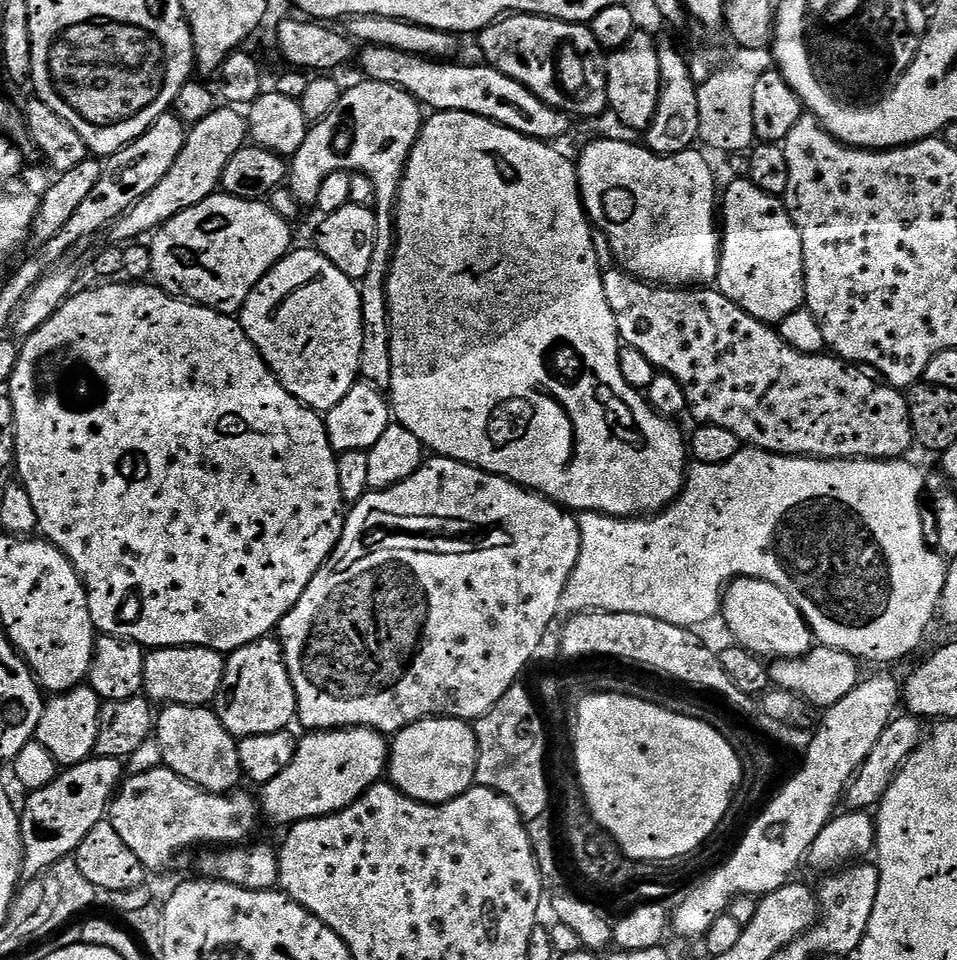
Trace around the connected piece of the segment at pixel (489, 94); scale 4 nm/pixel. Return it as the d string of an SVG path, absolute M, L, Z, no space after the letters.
M369 44L361 47L358 52L358 64L364 71L363 75L369 80L378 80L383 84L393 84L402 90L411 93L416 100L419 100L425 109L432 112L469 112L478 114L482 118L492 120L496 124L501 124L504 128L514 130L523 136L529 136L531 140L543 140L545 142L556 142L559 136L564 136L571 130L574 124L573 117L567 112L562 112L558 108L551 108L544 101L540 100L522 82L502 74L498 69L480 64L452 64L456 62L441 62L436 58L425 58L422 56L412 56L402 50L390 50L386 46Z

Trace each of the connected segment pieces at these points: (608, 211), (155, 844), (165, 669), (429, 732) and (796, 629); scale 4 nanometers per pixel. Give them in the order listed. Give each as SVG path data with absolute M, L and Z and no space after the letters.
M596 140L584 148L584 153L578 159L578 179L580 181L580 199L584 202L584 210L589 221L597 229L600 228L608 235L608 244L616 255L615 263L635 276L637 280L647 280L657 286L708 286L717 279L720 271L721 233L718 231L718 188L712 177L712 168L708 160L697 150L687 150L672 155L660 155L652 152L647 146L627 144L624 140Z
M167 766L129 775L119 785L106 813L107 823L118 830L118 838L142 861L145 869L164 868L179 852L201 846L240 846L252 836L258 816L258 800L245 790L231 794L207 792L183 780Z
M157 648L149 651L144 657L143 695L160 706L185 704L202 708L211 705L219 697L225 663L221 653L209 648Z
M432 717L395 733L390 744L388 774L400 791L420 804L445 804L473 785L476 774L475 729L465 720Z
M742 576L731 581L722 596L722 620L736 635L733 636L735 643L761 658L804 656L814 647L814 633L796 603L784 589L767 578L755 580L752 576Z

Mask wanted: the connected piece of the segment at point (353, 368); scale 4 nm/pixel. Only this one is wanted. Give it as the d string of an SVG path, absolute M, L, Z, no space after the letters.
M297 247L283 256L254 286L238 313L244 333L260 351L260 357L280 380L280 385L313 412L326 414L358 383L360 359L364 341L364 314L360 304L360 288L334 262L330 262L315 247Z

